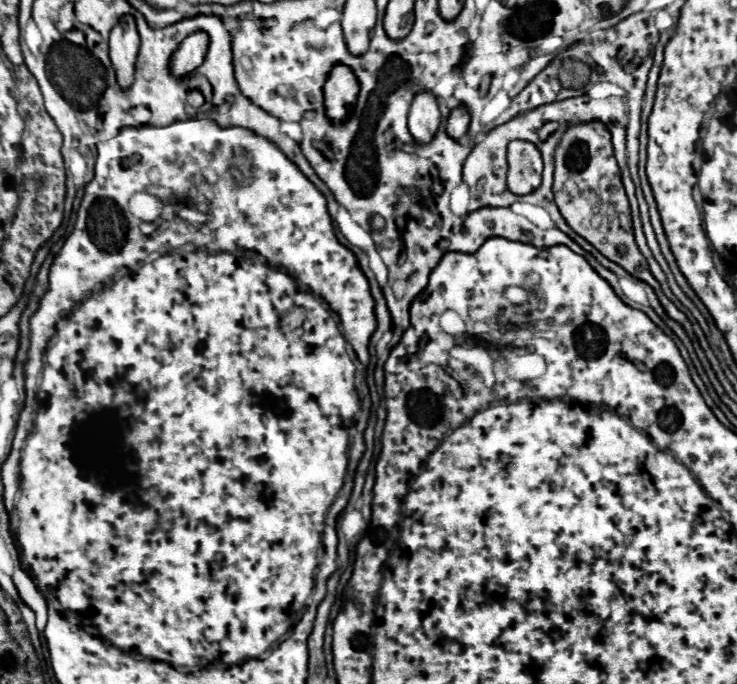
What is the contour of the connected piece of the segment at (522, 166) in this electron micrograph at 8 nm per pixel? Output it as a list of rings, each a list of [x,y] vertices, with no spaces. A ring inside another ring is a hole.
[[[512,141],[508,145],[508,189],[526,195],[540,185],[540,153],[528,141]]]

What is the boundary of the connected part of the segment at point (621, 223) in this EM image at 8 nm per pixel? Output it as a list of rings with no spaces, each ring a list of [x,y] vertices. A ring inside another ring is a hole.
[[[592,121],[592,123],[576,123],[576,125],[568,125],[558,147],[554,153],[554,161],[556,161],[556,169],[554,169],[554,197],[556,197],[556,205],[562,213],[562,217],[566,219],[566,223],[580,235],[584,237],[588,243],[592,243],[604,257],[608,257],[610,261],[622,265],[632,277],[646,281],[658,295],[662,307],[672,315],[680,315],[678,309],[672,305],[672,301],[662,293],[660,283],[654,279],[654,275],[648,269],[648,261],[644,259],[644,255],[640,253],[636,241],[634,241],[634,233],[630,227],[630,205],[628,205],[628,197],[624,193],[624,185],[620,179],[620,167],[616,163],[614,151],[612,151],[612,135],[610,131],[604,127],[604,123],[600,121]],[[608,177],[608,185],[602,189],[600,187],[600,179]],[[588,189],[600,191],[600,205],[592,207],[588,203]]]

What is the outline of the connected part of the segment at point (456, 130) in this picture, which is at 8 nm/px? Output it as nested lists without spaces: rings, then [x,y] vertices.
[[[456,107],[452,109],[450,117],[448,117],[448,135],[454,137],[454,139],[462,139],[468,131],[468,125],[470,125],[470,113],[466,107]]]

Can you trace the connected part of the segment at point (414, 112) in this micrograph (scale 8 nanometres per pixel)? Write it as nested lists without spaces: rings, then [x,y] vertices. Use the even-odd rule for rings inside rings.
[[[430,89],[418,91],[414,95],[410,117],[408,117],[408,127],[412,137],[418,143],[428,143],[432,141],[438,125],[440,125],[440,109],[438,109],[436,95]]]

